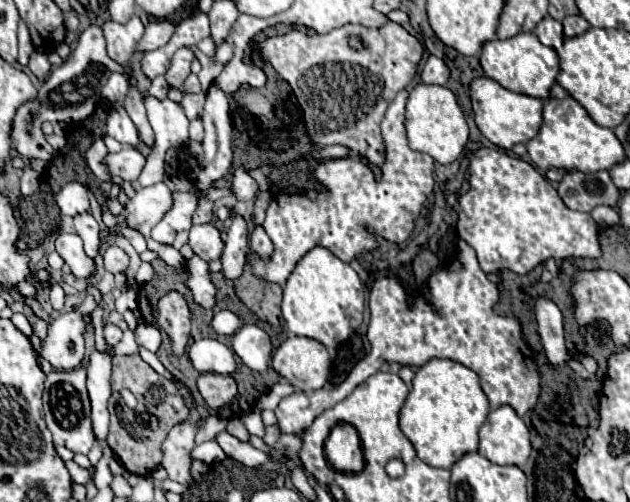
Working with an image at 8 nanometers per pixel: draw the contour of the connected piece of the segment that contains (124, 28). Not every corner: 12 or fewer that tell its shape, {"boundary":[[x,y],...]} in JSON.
{"boundary":[[139,16],[125,24],[105,20],[101,30],[107,54],[127,64],[143,36]]}

